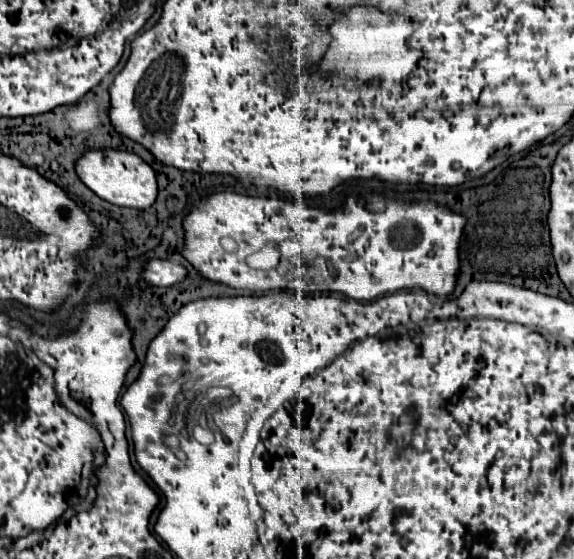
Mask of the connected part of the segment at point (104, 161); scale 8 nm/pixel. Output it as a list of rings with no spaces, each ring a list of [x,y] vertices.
[[[112,149],[90,151],[76,161],[76,173],[80,179],[84,179],[84,185],[88,185],[98,197],[120,207],[134,207],[144,211],[154,205],[158,195],[154,169],[134,153],[112,151]]]

